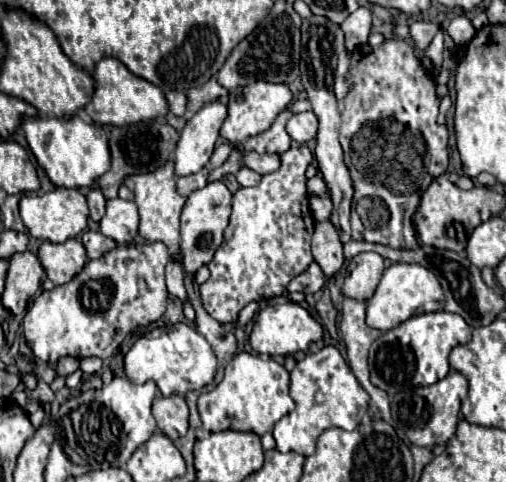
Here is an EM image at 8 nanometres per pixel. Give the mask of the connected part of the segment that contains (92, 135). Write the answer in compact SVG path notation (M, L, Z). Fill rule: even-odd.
M79 116L71 120L63 118L27 118L21 124L31 152L35 154L39 166L45 170L53 186L61 188L89 188L97 182L107 168L111 168L107 134L101 126L83 122Z

